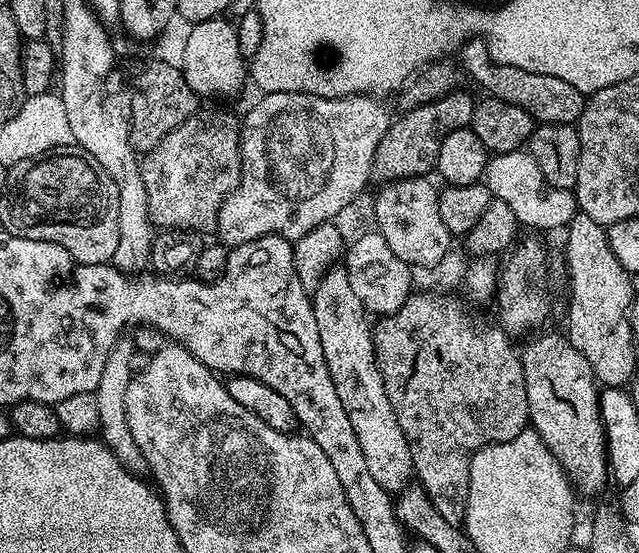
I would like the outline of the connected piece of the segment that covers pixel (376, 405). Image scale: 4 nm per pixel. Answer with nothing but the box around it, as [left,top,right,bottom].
[310,265,414,493]

